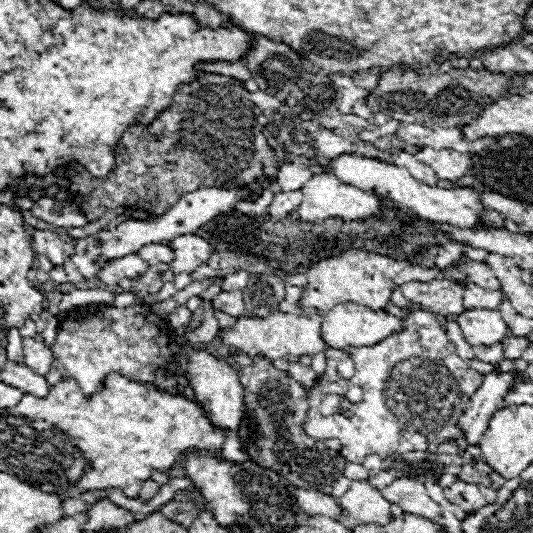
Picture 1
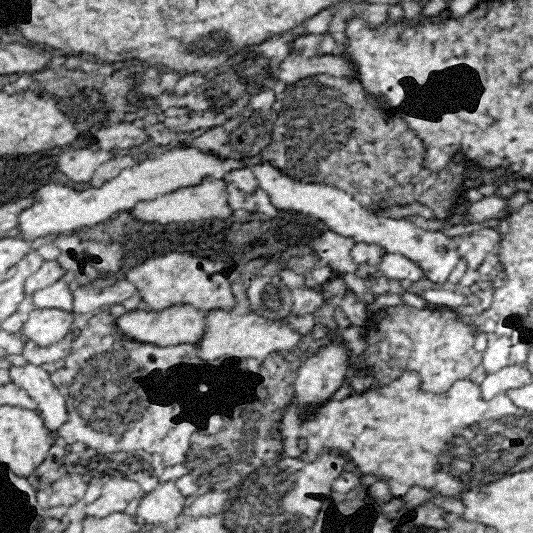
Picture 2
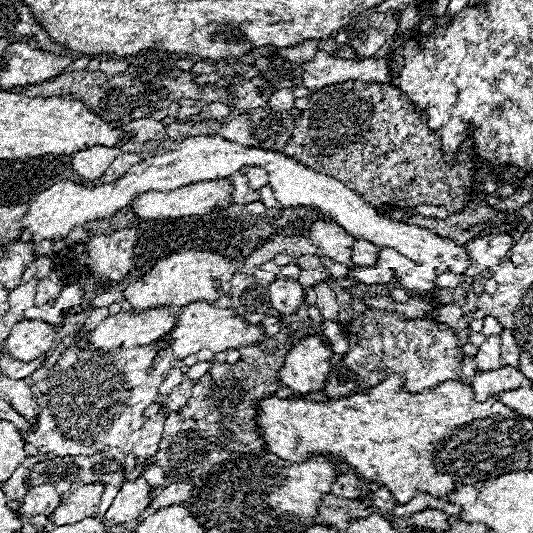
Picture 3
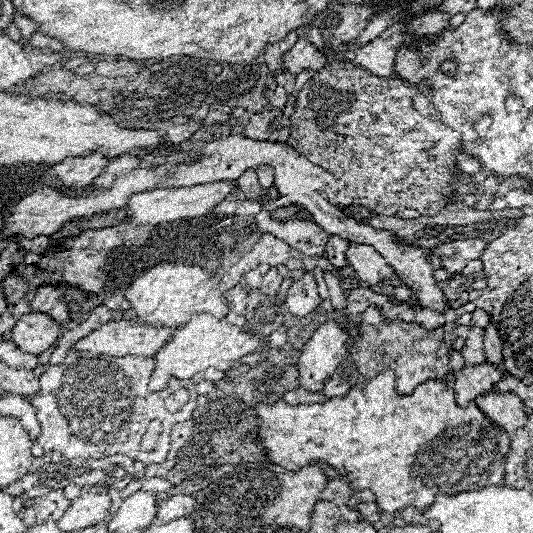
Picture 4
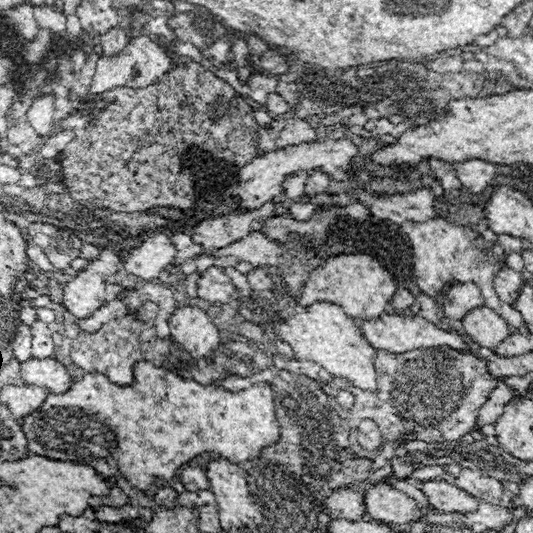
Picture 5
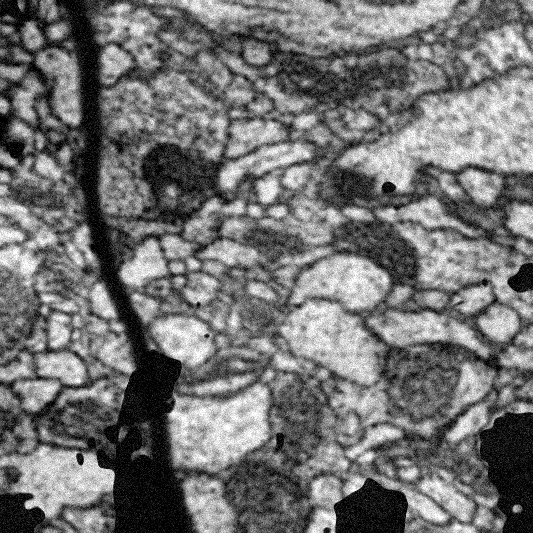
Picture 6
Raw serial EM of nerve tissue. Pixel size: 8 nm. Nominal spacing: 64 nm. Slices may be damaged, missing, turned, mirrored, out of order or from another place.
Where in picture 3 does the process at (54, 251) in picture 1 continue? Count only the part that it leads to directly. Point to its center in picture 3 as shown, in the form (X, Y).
(485, 251)

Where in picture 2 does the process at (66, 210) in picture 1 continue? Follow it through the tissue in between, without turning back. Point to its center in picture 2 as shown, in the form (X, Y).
(487, 208)

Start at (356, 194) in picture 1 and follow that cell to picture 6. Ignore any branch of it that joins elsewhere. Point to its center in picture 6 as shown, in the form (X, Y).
(432, 214)

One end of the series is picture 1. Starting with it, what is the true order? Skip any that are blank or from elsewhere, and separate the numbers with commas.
1, 2, 3, 4, 5, 6

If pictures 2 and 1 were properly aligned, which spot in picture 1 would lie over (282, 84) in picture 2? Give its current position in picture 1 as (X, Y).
(250, 84)

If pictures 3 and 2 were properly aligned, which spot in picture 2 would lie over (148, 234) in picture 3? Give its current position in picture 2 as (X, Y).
(135, 238)

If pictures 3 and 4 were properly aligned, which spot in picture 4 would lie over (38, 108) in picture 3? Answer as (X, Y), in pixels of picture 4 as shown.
(22, 109)

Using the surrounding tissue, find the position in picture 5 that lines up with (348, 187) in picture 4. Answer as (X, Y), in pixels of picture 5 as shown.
(161, 189)

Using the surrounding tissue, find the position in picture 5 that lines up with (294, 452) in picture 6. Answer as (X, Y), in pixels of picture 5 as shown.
(313, 460)

